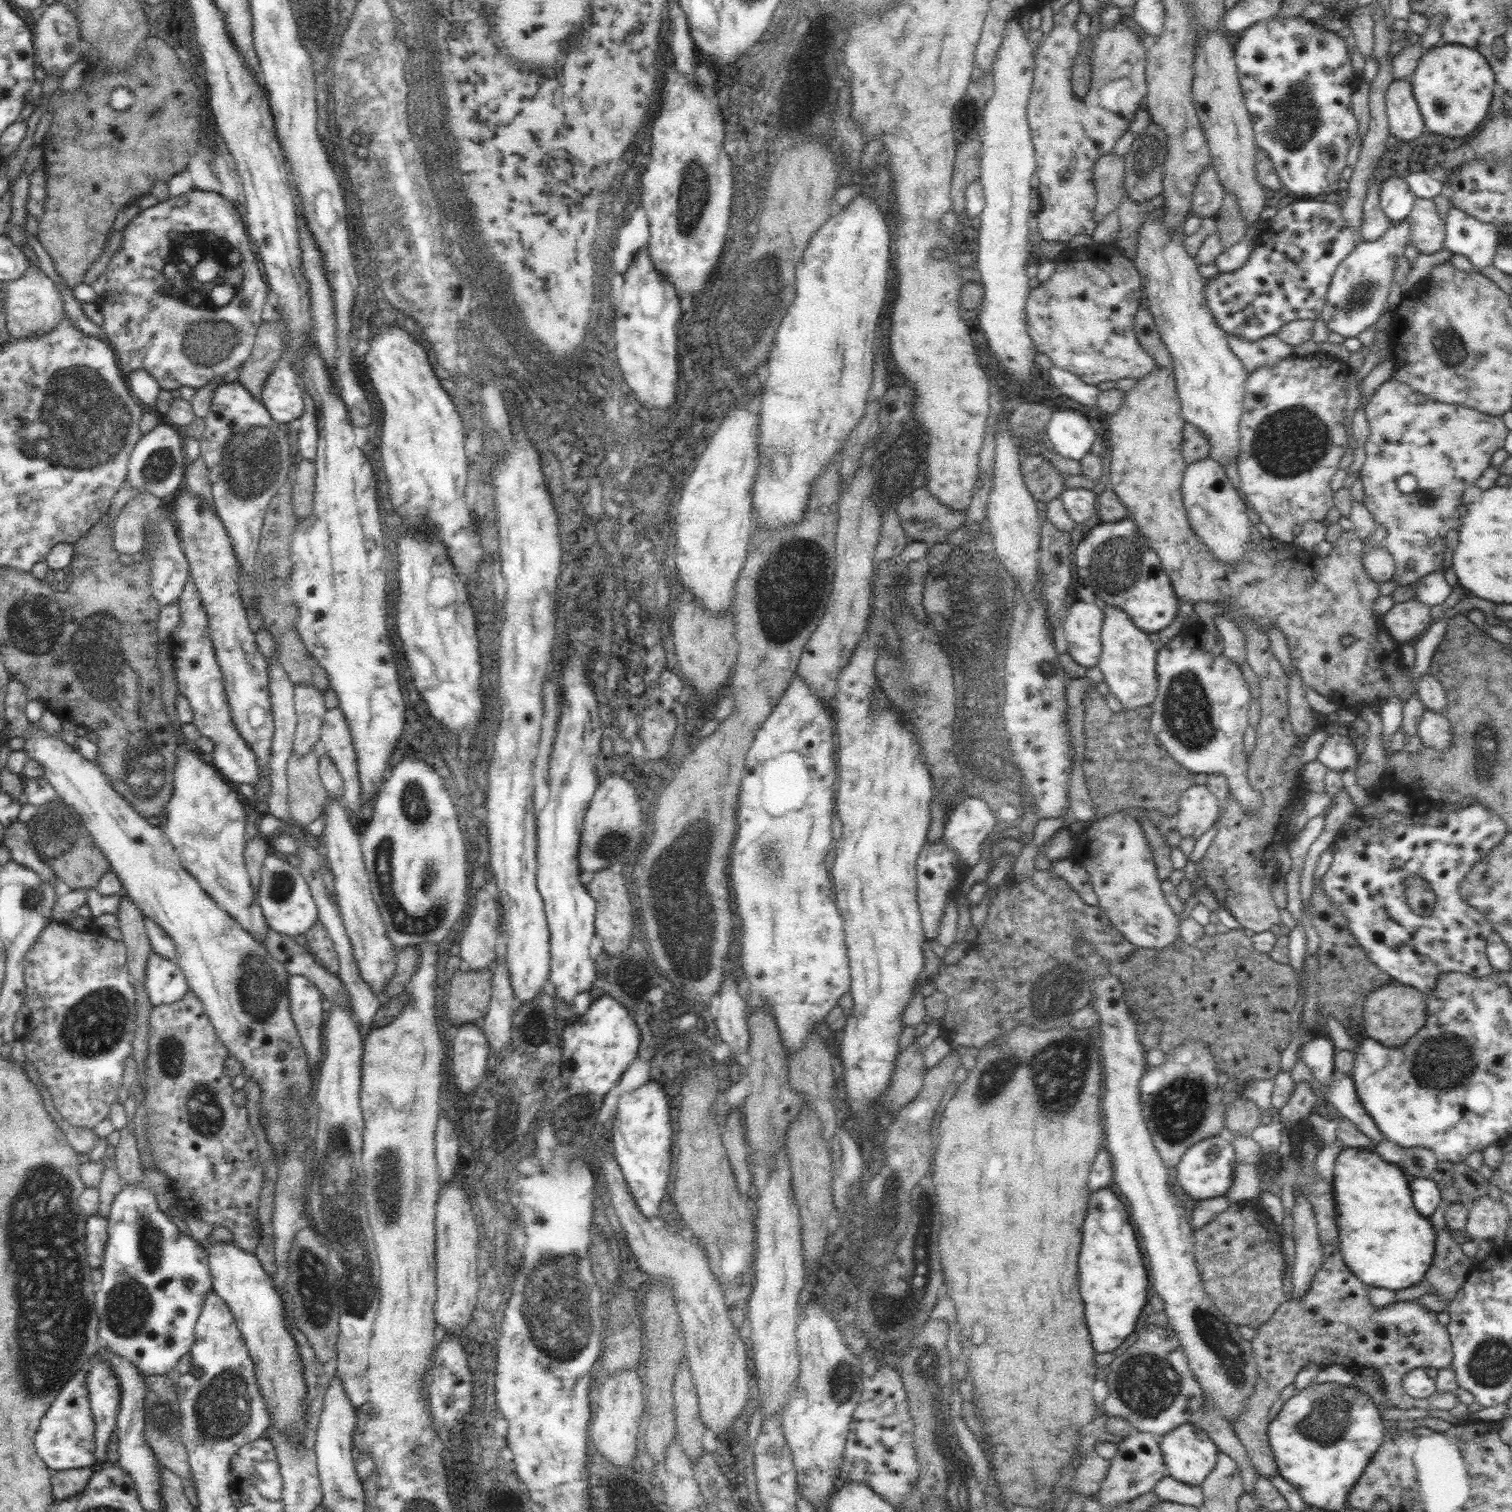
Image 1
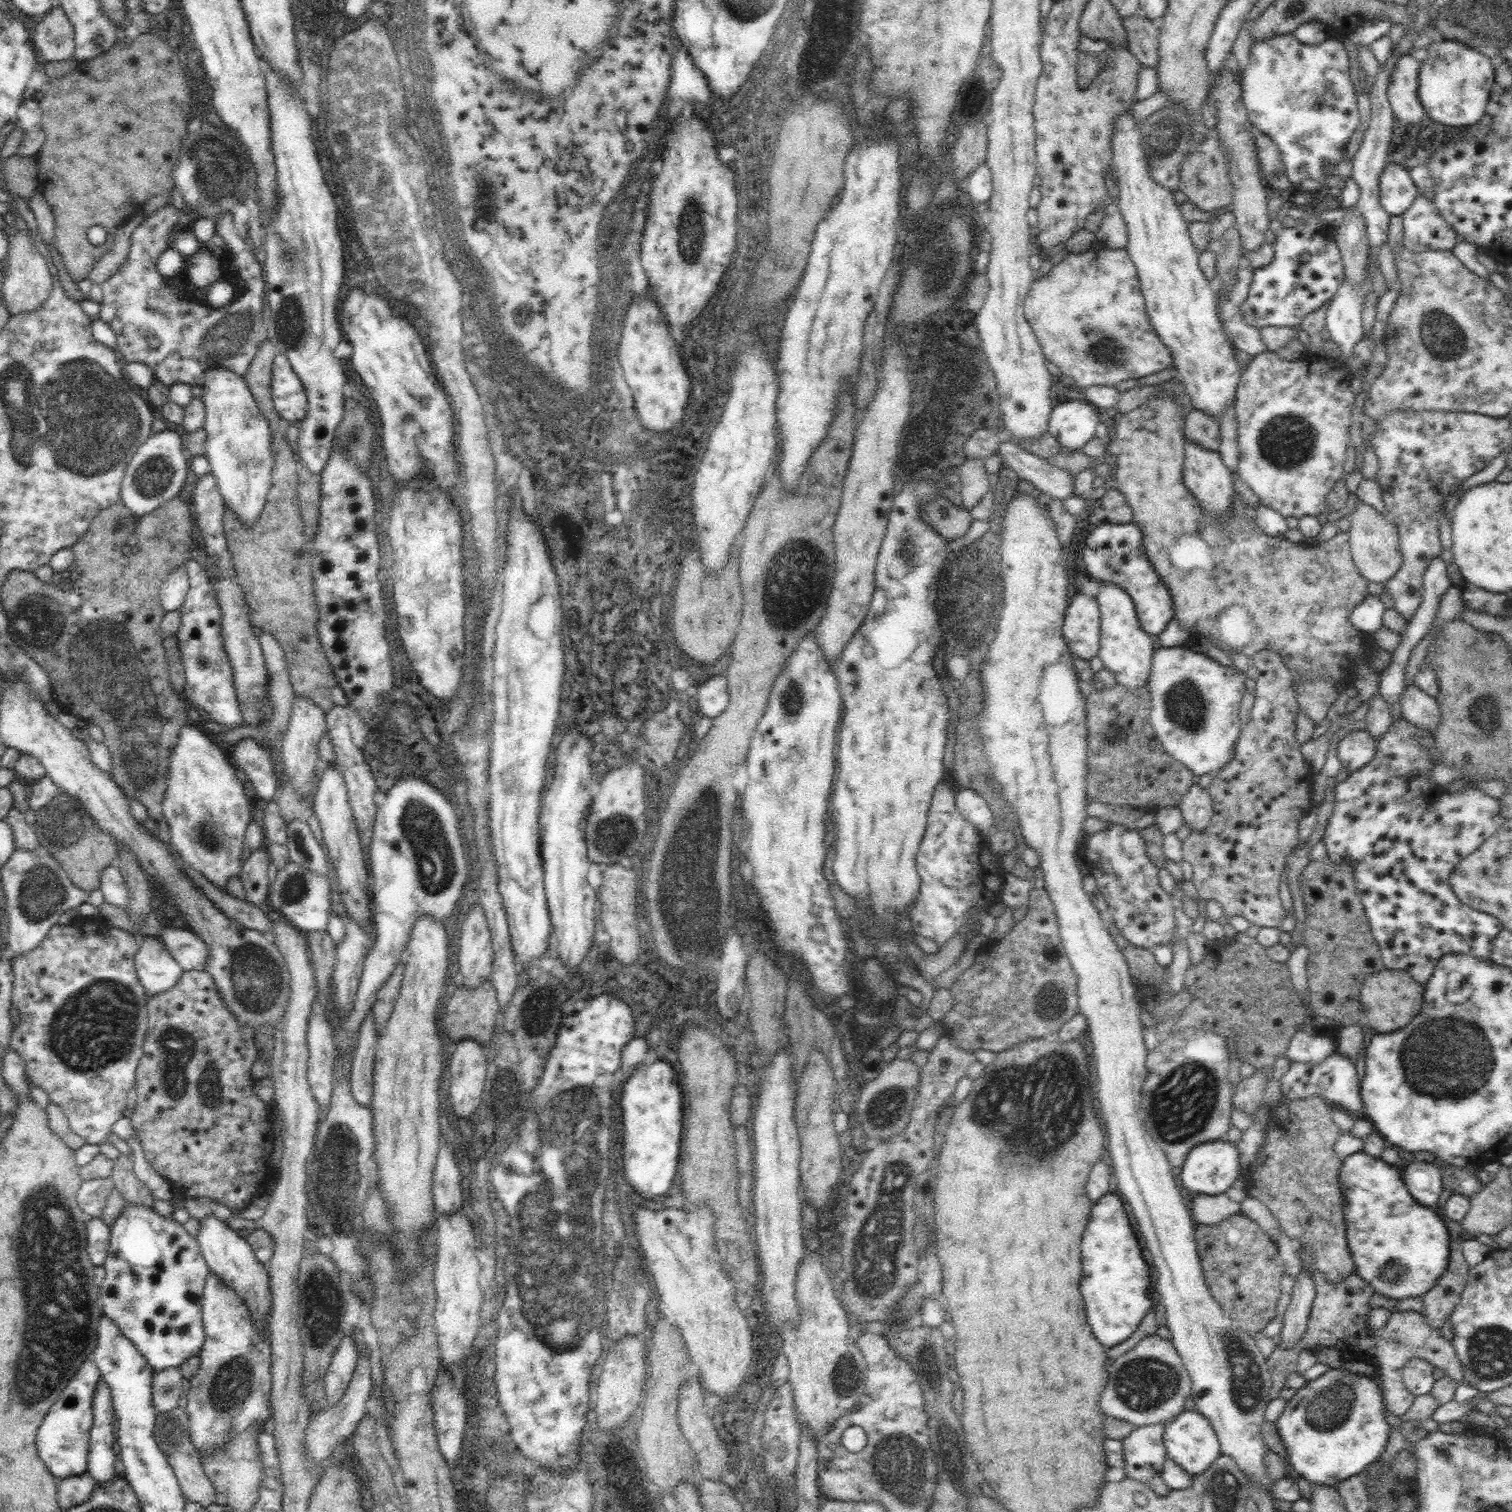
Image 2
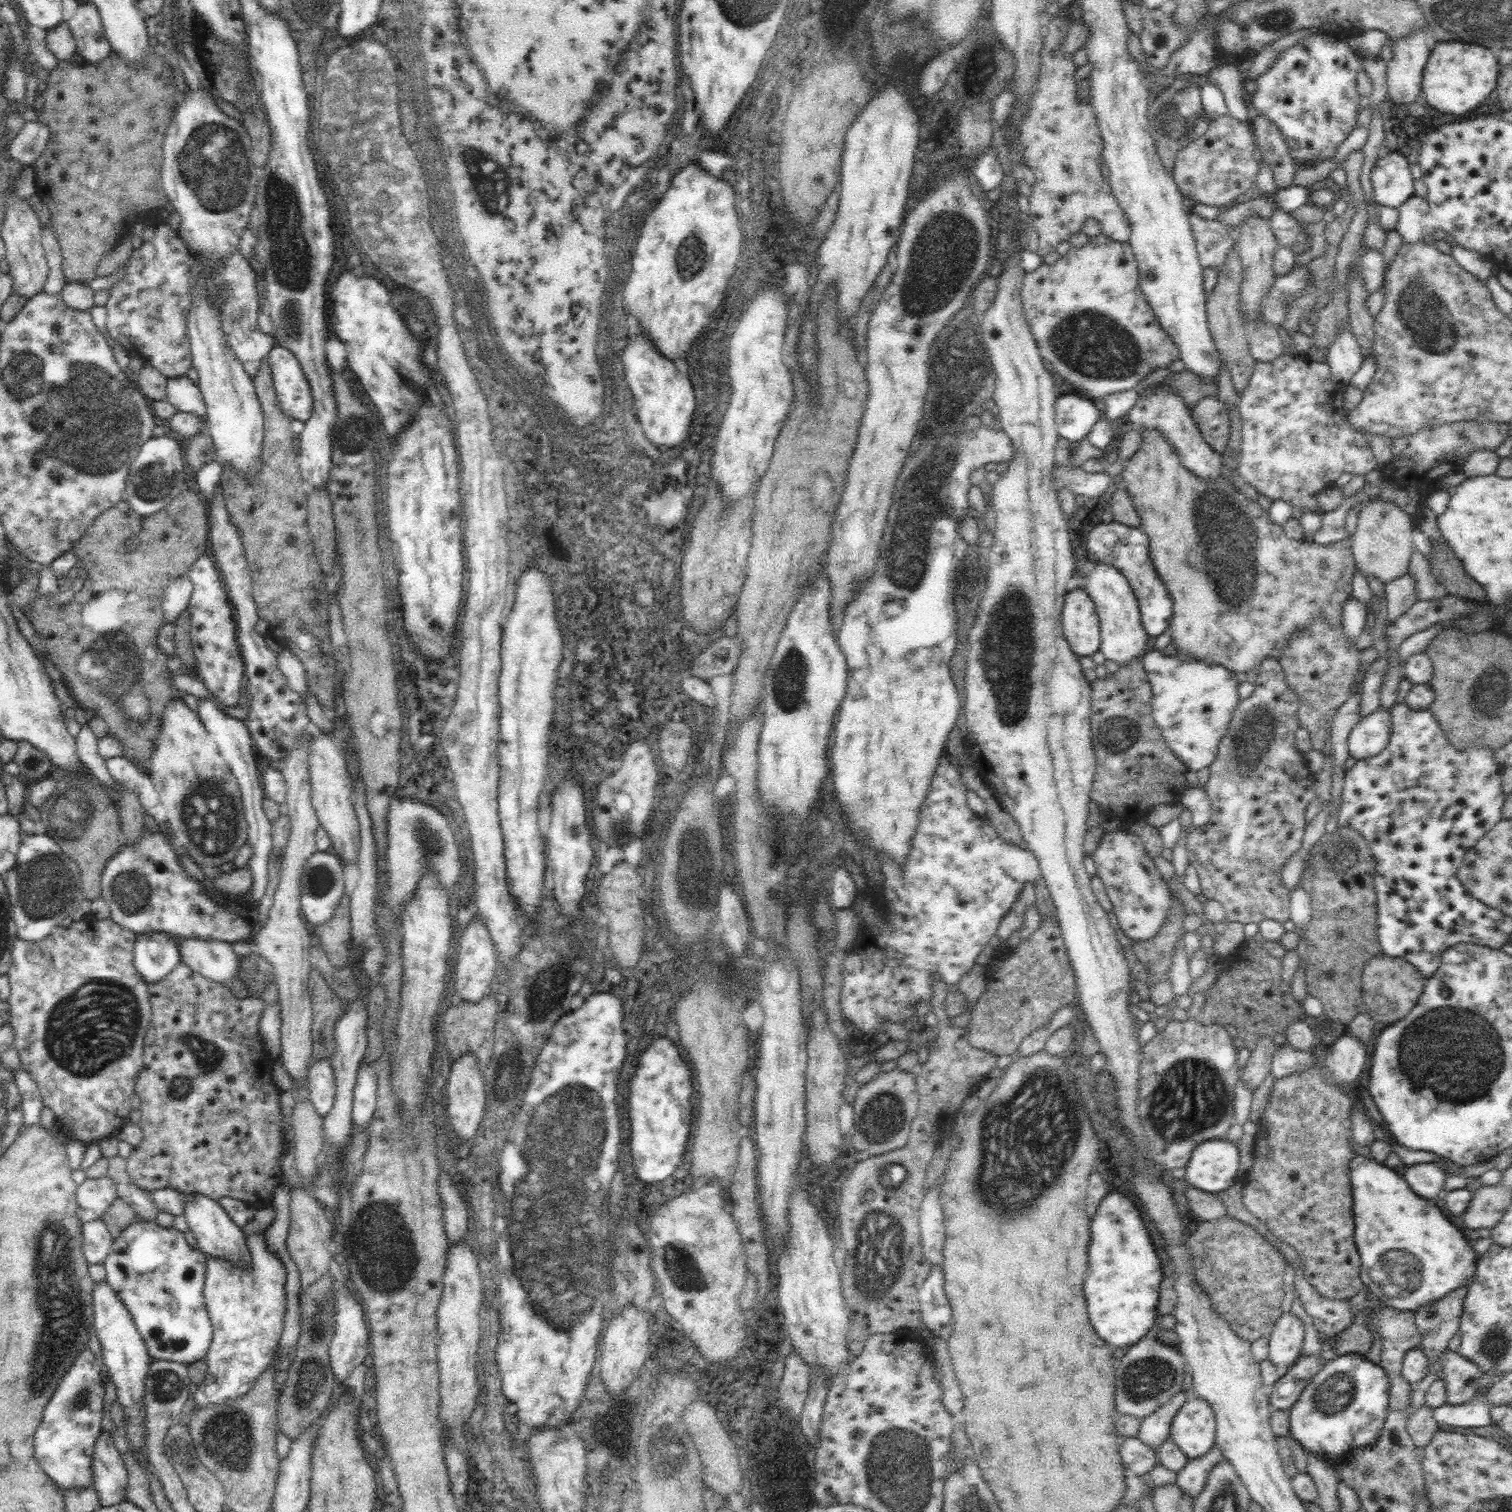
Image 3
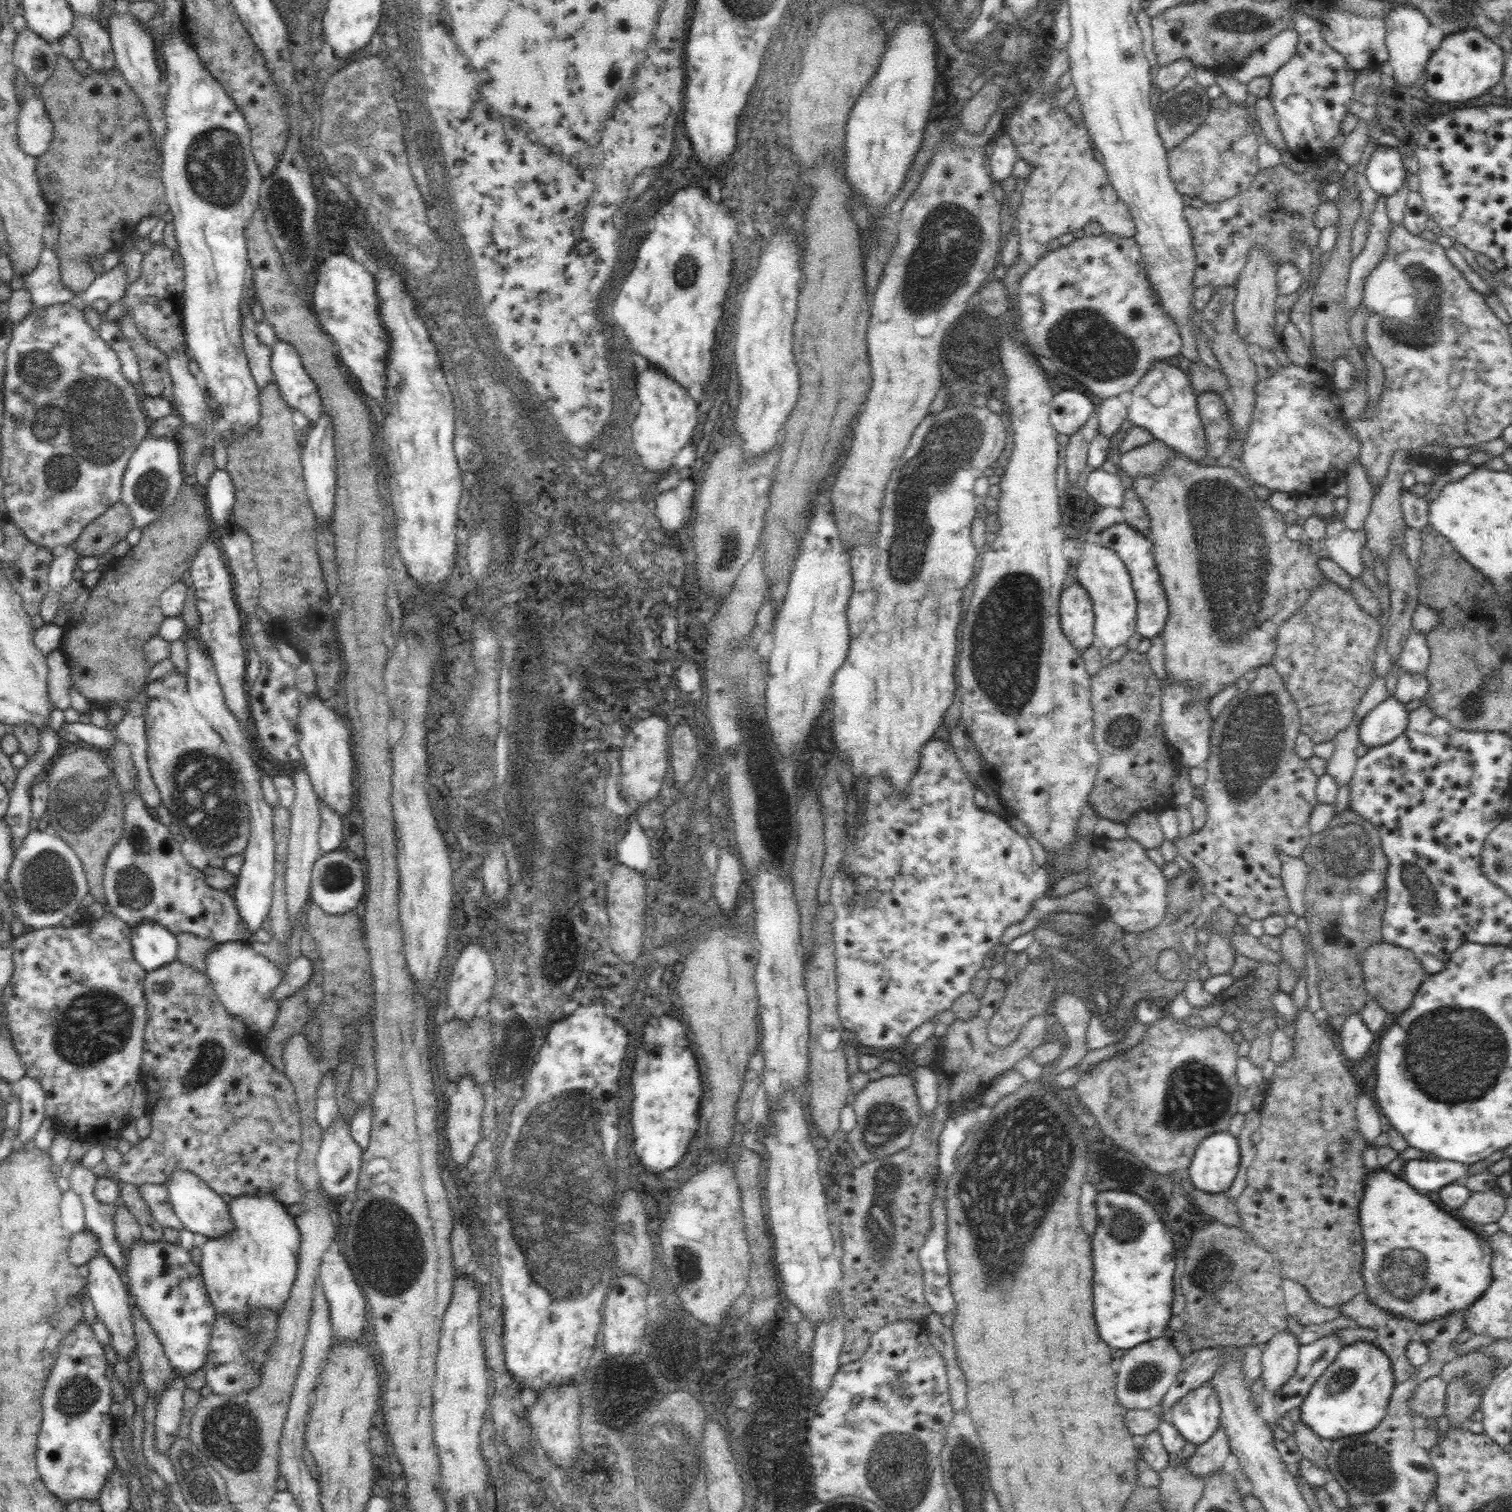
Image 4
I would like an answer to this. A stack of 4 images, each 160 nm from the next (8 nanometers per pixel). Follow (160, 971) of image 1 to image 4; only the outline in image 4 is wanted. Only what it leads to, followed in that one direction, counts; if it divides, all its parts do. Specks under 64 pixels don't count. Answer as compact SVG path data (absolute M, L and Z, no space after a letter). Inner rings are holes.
M145 920L131 931L133 955L146 972L177 960L176 935L159 922Z

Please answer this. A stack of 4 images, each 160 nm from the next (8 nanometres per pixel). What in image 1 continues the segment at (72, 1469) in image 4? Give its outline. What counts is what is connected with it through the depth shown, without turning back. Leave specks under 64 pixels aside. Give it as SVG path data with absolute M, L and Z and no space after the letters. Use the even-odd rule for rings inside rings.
M86 1370L78 1371L52 1402L50 1410L42 1418L36 1434L38 1456L48 1468L63 1471L71 1468L92 1467L95 1464L95 1422L89 1403L89 1392L85 1383Z

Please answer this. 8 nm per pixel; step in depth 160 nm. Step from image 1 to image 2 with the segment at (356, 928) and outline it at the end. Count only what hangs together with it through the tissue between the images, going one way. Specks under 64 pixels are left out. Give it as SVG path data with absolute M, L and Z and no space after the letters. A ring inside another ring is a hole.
M336 762L328 763L324 767L312 806L314 815L319 820L323 832L324 847L330 858L331 868L336 871L338 876L339 894L345 904L343 914L351 916L361 926L369 926L373 914L371 913L371 898L367 893L368 870L366 870L367 866L364 862L353 810L348 801L348 788L340 769L336 766Z

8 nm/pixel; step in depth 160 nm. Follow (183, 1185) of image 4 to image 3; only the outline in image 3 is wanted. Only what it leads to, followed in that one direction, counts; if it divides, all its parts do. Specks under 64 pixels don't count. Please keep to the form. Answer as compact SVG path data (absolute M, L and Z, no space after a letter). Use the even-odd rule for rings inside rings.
M193 1192L185 1196L184 1213L188 1228L196 1235L198 1248L205 1252L207 1256L215 1256L216 1258L229 1260L232 1264L236 1264L242 1269L250 1267L251 1254L247 1245L247 1239L241 1228L236 1226L232 1218L228 1216L220 1203L208 1196Z

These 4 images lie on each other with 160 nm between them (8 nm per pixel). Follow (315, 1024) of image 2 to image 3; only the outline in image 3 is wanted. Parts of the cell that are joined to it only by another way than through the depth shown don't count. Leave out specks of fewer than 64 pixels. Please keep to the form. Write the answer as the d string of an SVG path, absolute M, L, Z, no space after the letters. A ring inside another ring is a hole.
M330 1057L316 1061L309 1068L307 1088L311 1103L316 1107L318 1114L325 1117L333 1107L336 1090L335 1074Z

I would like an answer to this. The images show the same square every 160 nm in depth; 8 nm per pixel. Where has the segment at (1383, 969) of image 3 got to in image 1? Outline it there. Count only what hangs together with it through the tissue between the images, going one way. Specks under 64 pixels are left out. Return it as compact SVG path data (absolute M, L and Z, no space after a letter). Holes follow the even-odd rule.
M1393 981L1369 992L1363 1005L1365 1032L1363 1037L1380 1041L1384 1046L1406 1044L1426 1024L1426 996L1411 984Z

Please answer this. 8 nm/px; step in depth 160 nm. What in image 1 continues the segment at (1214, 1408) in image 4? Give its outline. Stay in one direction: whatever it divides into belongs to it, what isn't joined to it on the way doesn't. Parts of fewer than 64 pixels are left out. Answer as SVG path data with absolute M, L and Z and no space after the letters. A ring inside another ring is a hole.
M1197 1420L1185 1422L1164 1434L1164 1439L1159 1443L1159 1447L1163 1454L1167 1474L1188 1486L1201 1486L1204 1483L1208 1474L1215 1467L1217 1454L1220 1451Z

